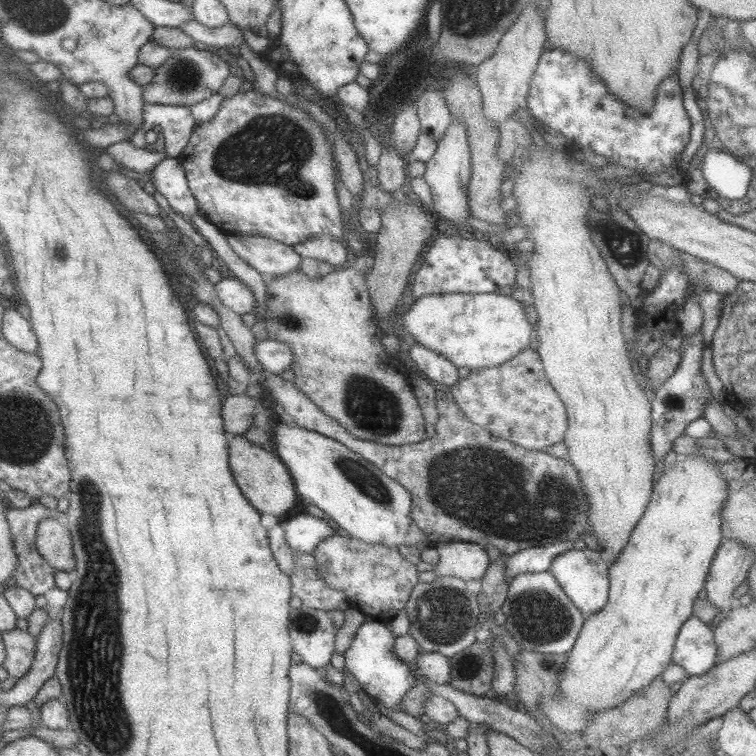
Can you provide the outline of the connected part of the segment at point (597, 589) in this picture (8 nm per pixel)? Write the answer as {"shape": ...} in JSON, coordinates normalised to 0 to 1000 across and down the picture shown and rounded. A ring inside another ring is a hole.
{"shape":[[[758,725],[735,733],[725,746],[725,755],[774,817],[776,813],[788,811],[788,807],[803,796],[804,747],[806,743],[799,735],[792,734],[792,729]]]}

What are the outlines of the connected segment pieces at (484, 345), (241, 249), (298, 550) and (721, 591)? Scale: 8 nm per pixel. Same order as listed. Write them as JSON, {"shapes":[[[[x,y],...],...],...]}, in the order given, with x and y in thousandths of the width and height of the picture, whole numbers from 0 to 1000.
{"shapes":[[[[583,389],[548,396],[537,413],[526,415],[529,442],[542,442],[549,454],[575,463],[610,487],[657,484],[698,459],[705,433],[694,422],[692,403],[663,389]]],[[[304,308],[302,317],[321,344],[354,366],[386,361],[397,356],[402,344],[388,327],[358,315]]],[[[409,679],[382,685],[376,689],[376,694],[378,713],[384,717],[392,735],[393,733],[413,733],[430,710],[442,708],[444,704],[438,698],[437,689]]],[[[956,713],[947,725],[937,759],[931,762],[934,794],[956,811],[974,800],[970,780],[984,769],[995,745],[995,730],[981,717]]]]}

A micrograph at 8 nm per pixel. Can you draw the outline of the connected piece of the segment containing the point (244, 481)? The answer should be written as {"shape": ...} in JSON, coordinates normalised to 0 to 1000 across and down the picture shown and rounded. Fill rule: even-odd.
{"shape":[[[311,575],[304,586],[304,616],[313,640],[345,680],[360,680],[376,688],[380,677],[385,677],[393,669],[396,653],[386,623],[366,599],[357,595],[353,598],[351,593],[335,587],[321,575]]]}

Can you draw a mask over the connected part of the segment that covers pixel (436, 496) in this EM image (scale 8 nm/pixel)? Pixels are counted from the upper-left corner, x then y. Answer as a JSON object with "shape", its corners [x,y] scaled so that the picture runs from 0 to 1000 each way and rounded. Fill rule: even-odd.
{"shape":[[[335,491],[333,496],[336,505],[349,513],[360,530],[374,537],[393,562],[455,586],[534,643],[545,660],[545,693],[562,708],[565,717],[579,721],[599,714],[623,717],[636,724],[649,720],[664,733],[675,734],[701,722],[718,722],[743,714],[761,716],[771,704],[780,704],[775,651],[763,623],[751,608],[734,606],[720,597],[700,597],[652,578],[636,563],[620,558],[601,529],[591,530],[587,524],[582,526],[581,519],[579,524],[575,522],[579,545],[574,561],[575,577],[563,577],[561,583],[544,589],[512,590],[478,582],[464,574],[446,554],[433,550],[389,504],[377,503],[372,495]]]}

